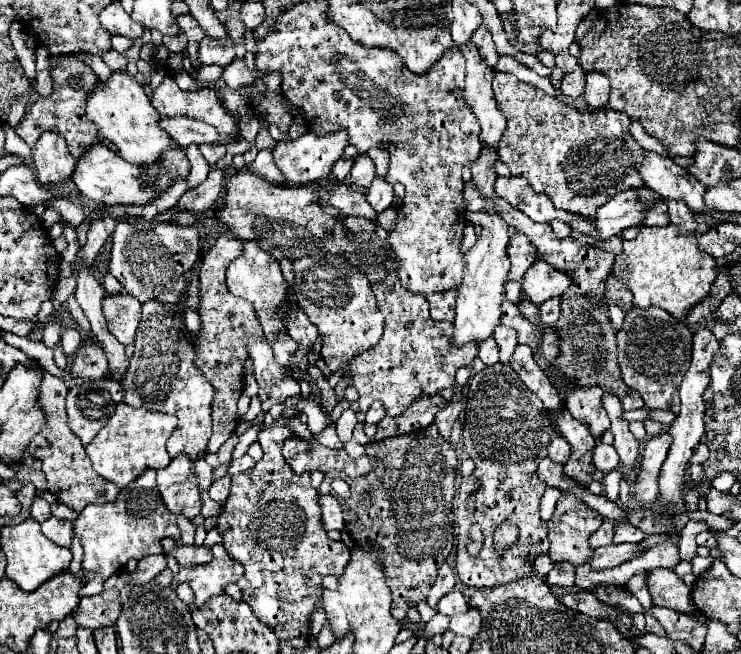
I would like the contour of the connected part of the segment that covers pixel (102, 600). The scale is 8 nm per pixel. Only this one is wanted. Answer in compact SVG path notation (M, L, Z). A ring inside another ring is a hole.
M109 589L109 591L101 591L99 595L81 599L79 607L73 611L73 619L75 619L77 627L99 629L99 627L113 625L117 621L119 613L121 613L119 591Z

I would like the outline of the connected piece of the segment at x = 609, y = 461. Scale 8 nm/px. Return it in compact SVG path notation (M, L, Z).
M597 443L597 445L595 445L595 451L593 451L593 463L595 463L601 471L609 473L609 471L613 471L613 469L619 465L619 455L617 455L617 451L615 451L613 445Z

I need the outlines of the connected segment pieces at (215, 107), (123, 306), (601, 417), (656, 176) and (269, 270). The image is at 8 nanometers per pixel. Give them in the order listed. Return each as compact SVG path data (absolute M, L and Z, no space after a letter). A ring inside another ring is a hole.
M167 75L153 91L151 103L162 116L187 115L191 119L211 123L227 137L235 137L239 133L237 121L225 115L213 89L205 87L197 91L181 91L175 79Z
M127 293L107 295L103 299L103 315L107 329L123 343L129 345L135 339L135 331L141 319L141 303Z
M577 385L567 387L567 393L561 393L569 413L581 423L585 423L595 439L609 429L609 417L601 405L601 395L603 395L603 389L599 387L579 389Z
M645 151L643 161L637 165L637 173L645 181L645 185L661 197L685 201L693 213L711 213L715 223L721 223L725 219L725 213L705 207L705 187L687 169L679 167L671 157L661 157L653 151Z
M245 241L243 245L245 245L243 255L235 259L227 269L227 287L233 295L247 299L253 305L255 315L259 317L259 323L263 327L263 333L269 337L269 335L283 331L283 327L287 325L287 315L291 313L289 311L289 285L281 275L279 261L271 253L263 251L255 241Z

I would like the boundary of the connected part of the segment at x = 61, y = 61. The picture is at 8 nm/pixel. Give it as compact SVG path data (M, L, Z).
M59 55L57 63L51 67L51 77L53 77L51 97L37 97L37 101L29 105L23 121L19 121L19 125L15 127L15 133L29 147L35 147L35 141L41 137L41 133L45 133L45 129L61 133L67 141L73 159L79 159L85 153L85 149L99 137L95 123L87 119L87 113L83 109L83 101L87 101L87 93L95 87L95 81L99 81L99 77L85 61L77 59L75 55Z

